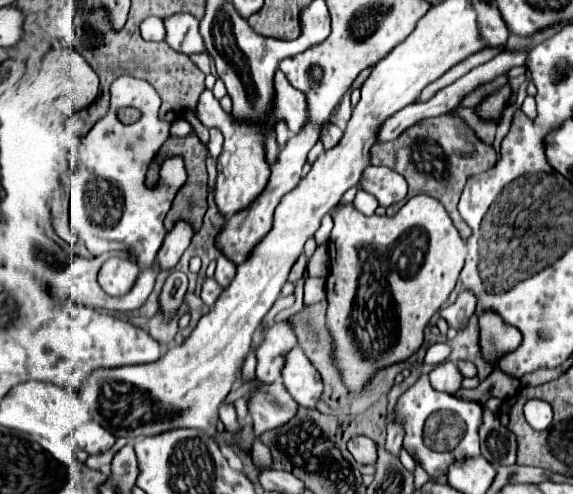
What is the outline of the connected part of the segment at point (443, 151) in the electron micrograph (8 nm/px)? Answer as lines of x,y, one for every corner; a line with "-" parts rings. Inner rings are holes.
457,116
425,118
409,126
395,142
371,146
371,164
387,166
399,172
407,180
409,194
403,202
407,202
411,196
417,194
427,194
437,198
449,212
455,228
463,238
471,236
471,228
463,222
463,218
457,212
457,202
463,192
463,186
469,176
489,170
491,166
495,166
495,162
497,162
497,154
493,146
481,142
475,136
475,132

